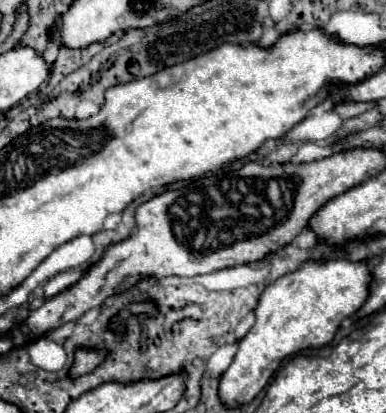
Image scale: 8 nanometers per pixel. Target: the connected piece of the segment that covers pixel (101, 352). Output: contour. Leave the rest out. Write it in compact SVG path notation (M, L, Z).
M77 349L69 377L77 379L81 375L91 373L95 367L99 367L107 359L107 355L109 355L107 349Z

